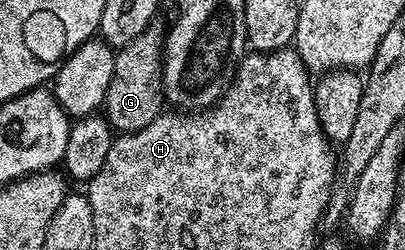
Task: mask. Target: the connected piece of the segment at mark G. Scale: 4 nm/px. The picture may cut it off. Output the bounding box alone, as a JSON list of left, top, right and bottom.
[103,25,163,132]

